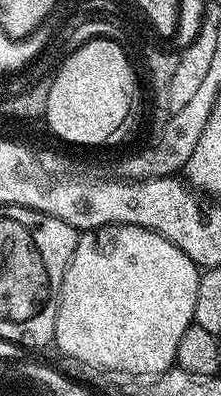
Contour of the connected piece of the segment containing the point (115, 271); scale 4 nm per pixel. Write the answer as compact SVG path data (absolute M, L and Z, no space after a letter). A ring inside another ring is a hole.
M111 223L108 227L99 227L96 231L86 231L80 236L75 245L75 253L65 270L65 276L61 282L61 300L57 302L57 316L55 317L55 333L53 343L56 350L67 357L75 357L75 361L83 361L87 365L99 368L100 371L111 371L125 375L145 375L141 377L152 377L162 375L168 371L177 361L177 350L179 349L179 337L189 328L193 322L195 313L195 293L199 289L199 268L196 263L183 253L167 237L155 233L146 227L135 225L123 225L122 223Z

